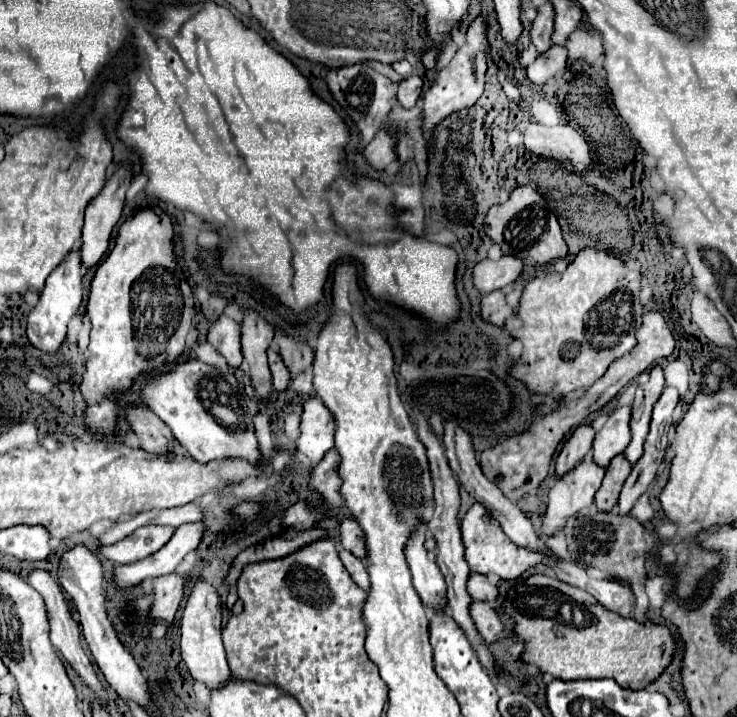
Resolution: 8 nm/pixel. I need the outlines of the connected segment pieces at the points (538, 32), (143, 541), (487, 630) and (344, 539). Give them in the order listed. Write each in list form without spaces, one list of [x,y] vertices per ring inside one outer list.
[[[546,2],[544,6],[538,8],[538,16],[530,24],[530,40],[538,52],[546,52],[552,46],[550,42],[552,30],[554,30],[554,10],[552,4]]]
[[[144,526],[126,536],[124,540],[104,546],[102,556],[112,564],[132,564],[158,552],[174,534],[172,526]]]
[[[472,602],[470,614],[478,626],[478,632],[488,644],[500,642],[504,638],[504,622],[488,602]]]
[[[342,520],[340,524],[340,542],[346,550],[350,550],[354,556],[358,556],[360,560],[364,560],[364,554],[368,554],[368,550],[364,550],[364,532],[360,530],[358,522],[354,520]]]

